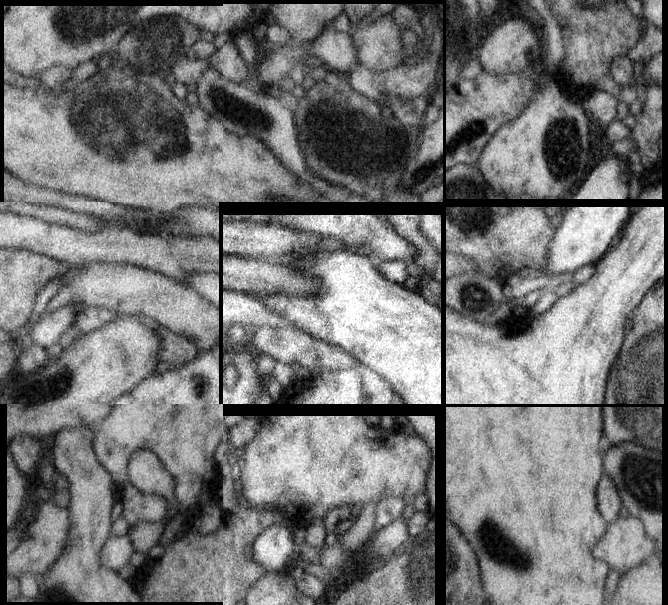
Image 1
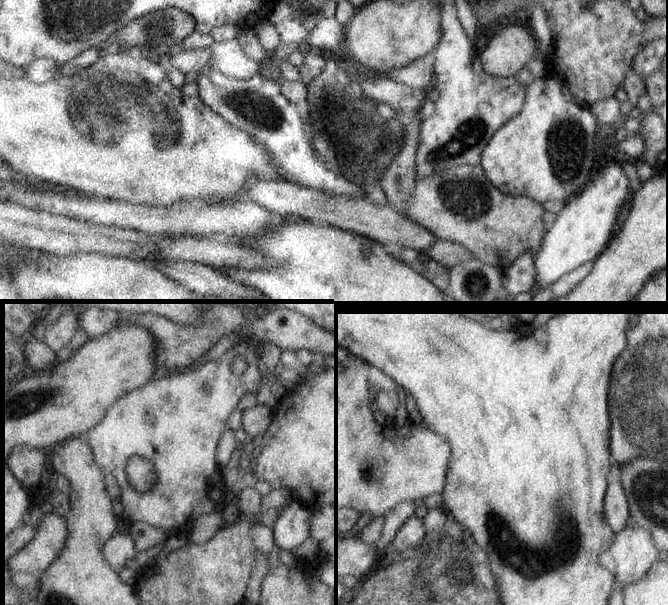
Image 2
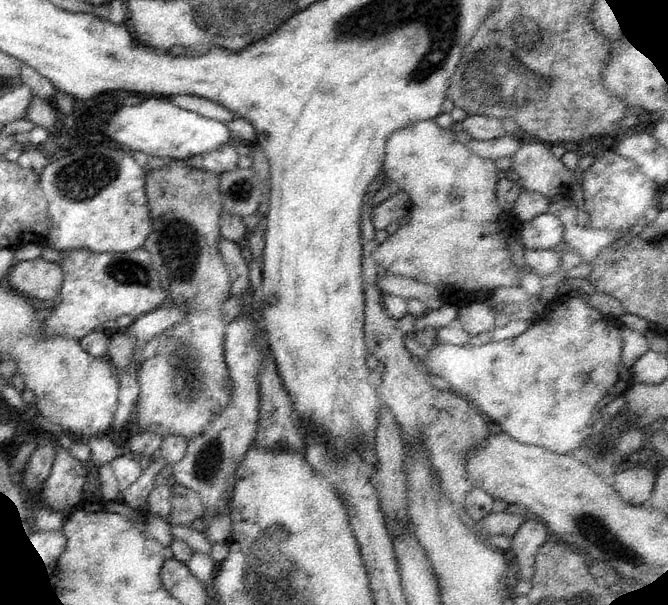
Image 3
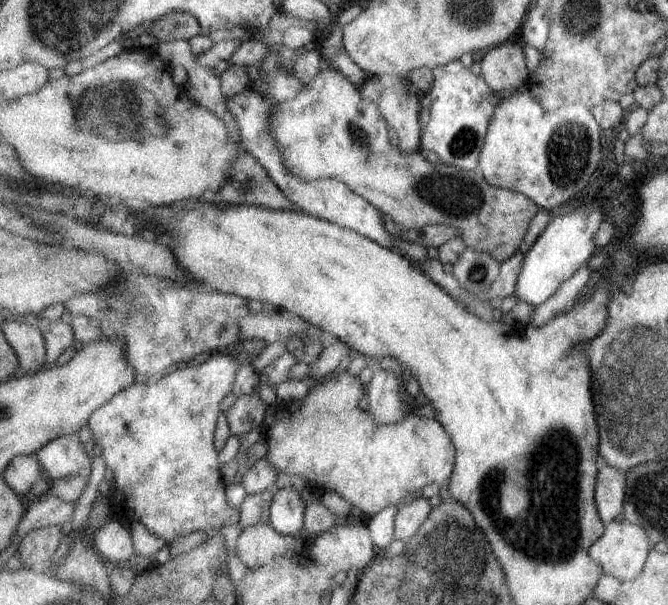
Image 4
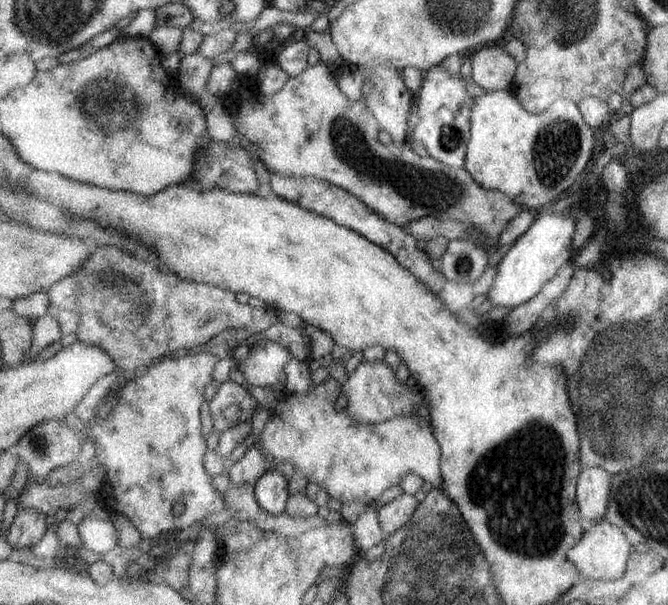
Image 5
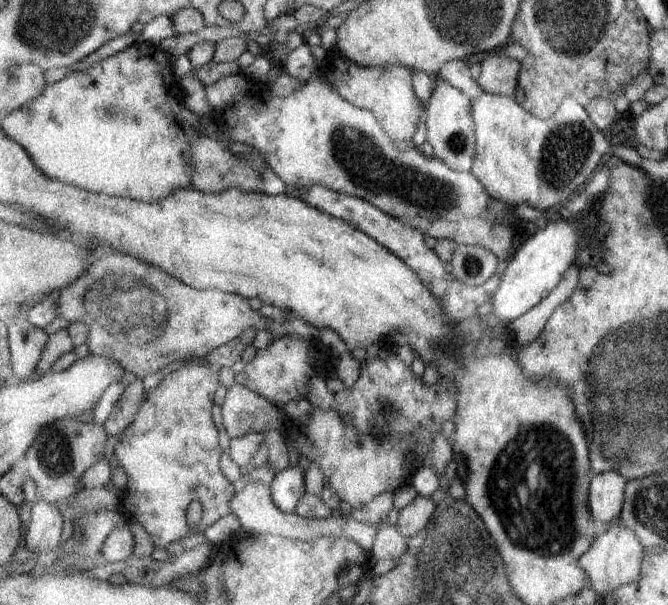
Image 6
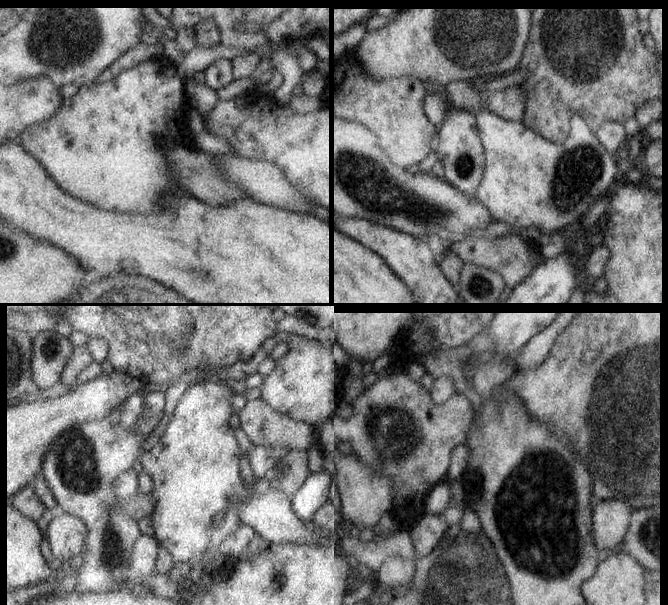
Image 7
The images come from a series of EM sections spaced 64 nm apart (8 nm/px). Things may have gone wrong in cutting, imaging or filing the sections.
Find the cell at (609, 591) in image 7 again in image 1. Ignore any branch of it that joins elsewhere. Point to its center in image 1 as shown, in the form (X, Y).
(624, 547)

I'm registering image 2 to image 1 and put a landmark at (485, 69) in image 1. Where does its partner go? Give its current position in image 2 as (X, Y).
(489, 70)

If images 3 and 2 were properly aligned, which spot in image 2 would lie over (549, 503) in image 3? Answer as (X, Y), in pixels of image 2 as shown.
(56, 386)

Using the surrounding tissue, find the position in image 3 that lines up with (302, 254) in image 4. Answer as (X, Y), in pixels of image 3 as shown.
(309, 355)

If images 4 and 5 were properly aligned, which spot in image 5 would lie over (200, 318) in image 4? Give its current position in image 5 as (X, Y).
(187, 311)

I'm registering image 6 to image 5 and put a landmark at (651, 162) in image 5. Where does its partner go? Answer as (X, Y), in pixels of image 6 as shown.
(662, 163)

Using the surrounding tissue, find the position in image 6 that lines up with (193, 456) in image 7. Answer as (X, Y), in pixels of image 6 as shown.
(171, 443)

